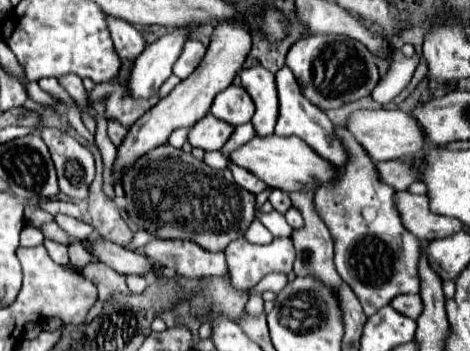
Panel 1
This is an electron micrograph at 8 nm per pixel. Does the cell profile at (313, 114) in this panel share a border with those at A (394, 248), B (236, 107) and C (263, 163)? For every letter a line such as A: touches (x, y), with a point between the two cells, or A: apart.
A: touches (343, 144)
B: apart
C: touches (310, 147)

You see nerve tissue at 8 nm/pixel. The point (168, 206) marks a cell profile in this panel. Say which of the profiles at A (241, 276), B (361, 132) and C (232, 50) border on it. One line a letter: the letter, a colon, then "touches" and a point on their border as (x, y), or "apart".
A: touches (232, 240)
B: apart
C: touches (138, 160)

